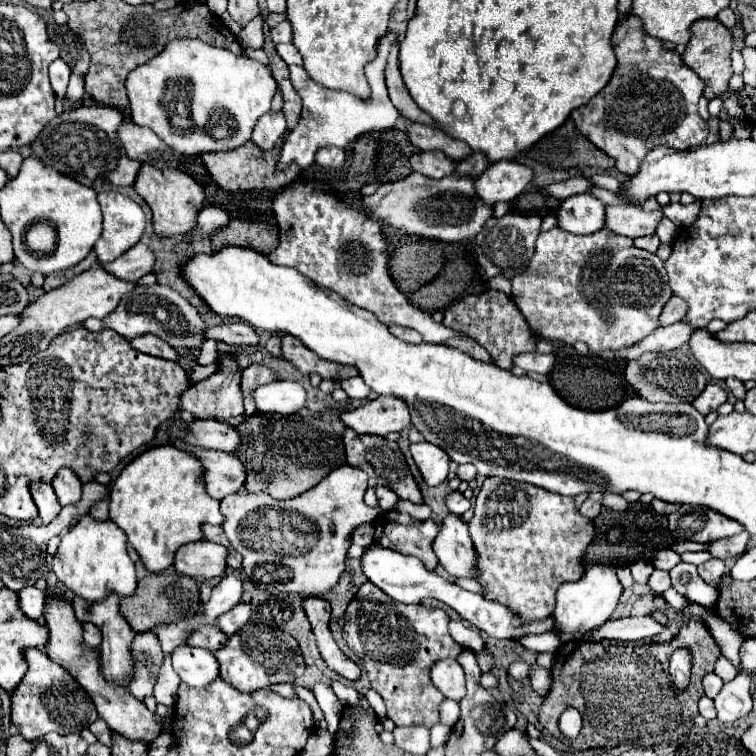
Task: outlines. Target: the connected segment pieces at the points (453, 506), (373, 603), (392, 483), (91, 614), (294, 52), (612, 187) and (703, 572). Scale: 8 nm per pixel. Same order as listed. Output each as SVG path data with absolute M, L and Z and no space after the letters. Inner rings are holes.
M455 490L455 492L451 492L451 494L447 494L447 498L445 498L445 504L447 504L447 508L449 508L449 512L453 512L453 514L463 514L465 510L469 510L471 508L471 502L459 492L459 490Z
M365 582L349 602L343 640L367 670L371 688L385 700L387 718L391 718L395 726L425 724L431 728L439 722L443 694L433 686L429 670L437 660L457 658L463 650L449 634L449 620L451 618L441 608L397 604L371 582Z
M345 430L343 434L343 442L345 442L345 452L347 452L347 460L351 466L367 472L369 476L369 486L387 486L391 488L399 498L403 500L409 500L413 504L423 504L423 496L421 496L421 490L417 486L417 482L413 480L411 472L409 472L409 466L399 450L397 444L391 444L389 440L381 438L381 436L361 436L353 430Z
M71 596L71 602L73 602L73 610L75 610L77 620L93 622L103 632L103 644L99 648L103 678L113 686L125 688L133 678L133 662L135 662L135 658L131 654L131 644L133 644L135 632L129 628L125 618L119 616L119 598L111 596L109 600L103 600L101 604L81 604L81 600L73 600L73 596Z
M277 44L277 52L287 64L303 64L301 54L293 44Z
M595 174L590 179L596 186L611 192L618 193L621 188L621 182L608 174Z
M711 558L709 562L697 566L699 568L699 576L707 582L707 584L719 584L721 578L723 578L723 572L725 572L725 564L723 560L717 560L717 558Z

